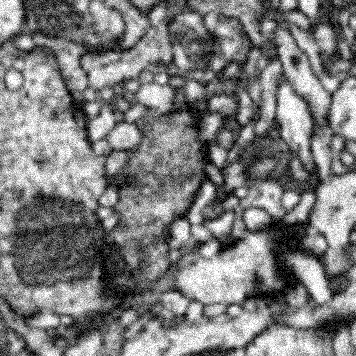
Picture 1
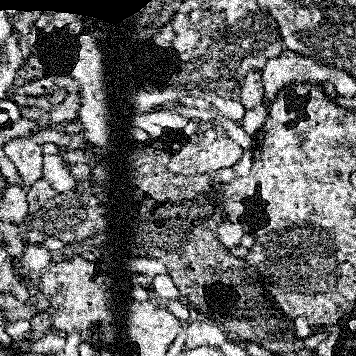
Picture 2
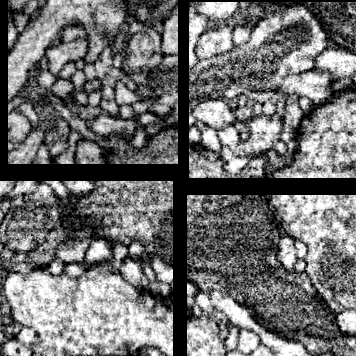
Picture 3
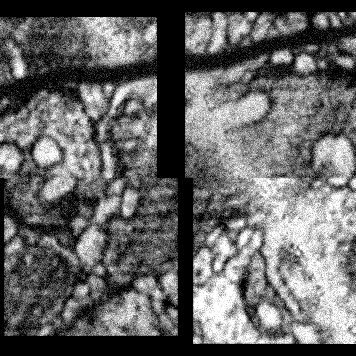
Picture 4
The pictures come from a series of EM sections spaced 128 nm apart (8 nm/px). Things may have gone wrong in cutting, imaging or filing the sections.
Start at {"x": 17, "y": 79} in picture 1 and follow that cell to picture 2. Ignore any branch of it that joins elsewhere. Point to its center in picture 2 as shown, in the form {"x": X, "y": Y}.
{"x": 286, "y": 70}

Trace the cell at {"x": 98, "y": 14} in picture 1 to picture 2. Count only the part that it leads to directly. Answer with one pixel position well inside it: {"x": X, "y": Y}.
{"x": 185, "y": 33}

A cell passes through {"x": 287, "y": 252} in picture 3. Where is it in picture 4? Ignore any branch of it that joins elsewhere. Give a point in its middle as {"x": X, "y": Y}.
{"x": 130, "y": 198}

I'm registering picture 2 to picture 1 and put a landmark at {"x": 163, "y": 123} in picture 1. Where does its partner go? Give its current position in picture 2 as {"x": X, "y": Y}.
{"x": 158, "y": 160}

